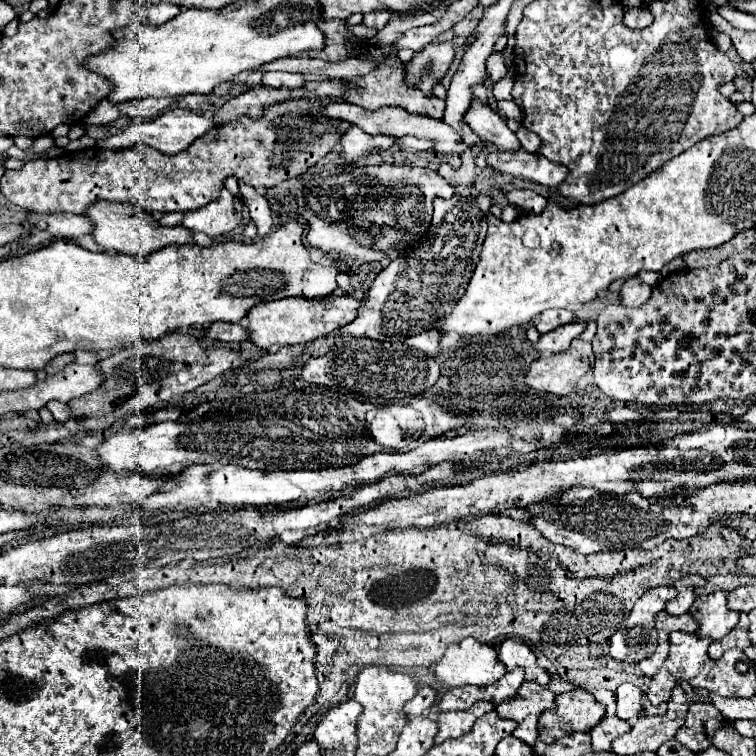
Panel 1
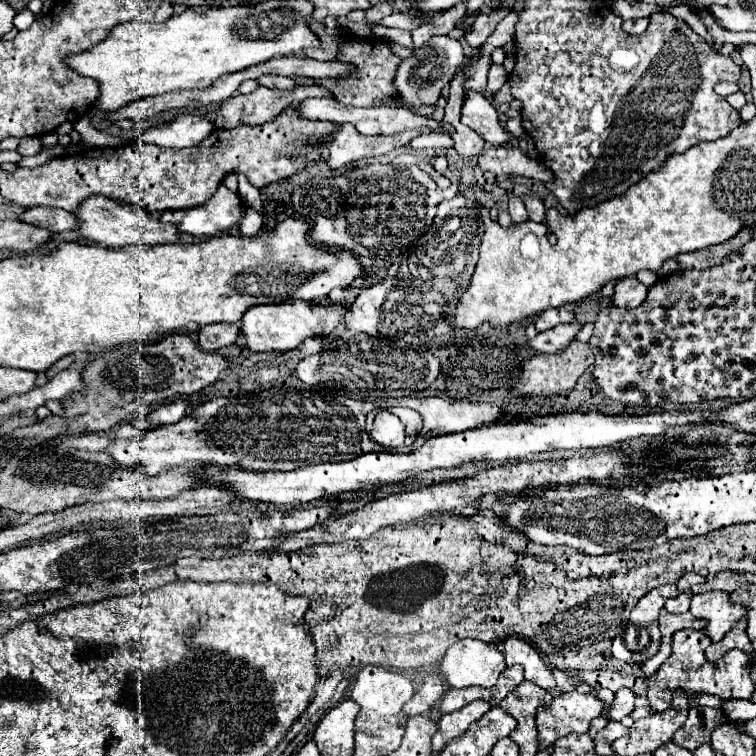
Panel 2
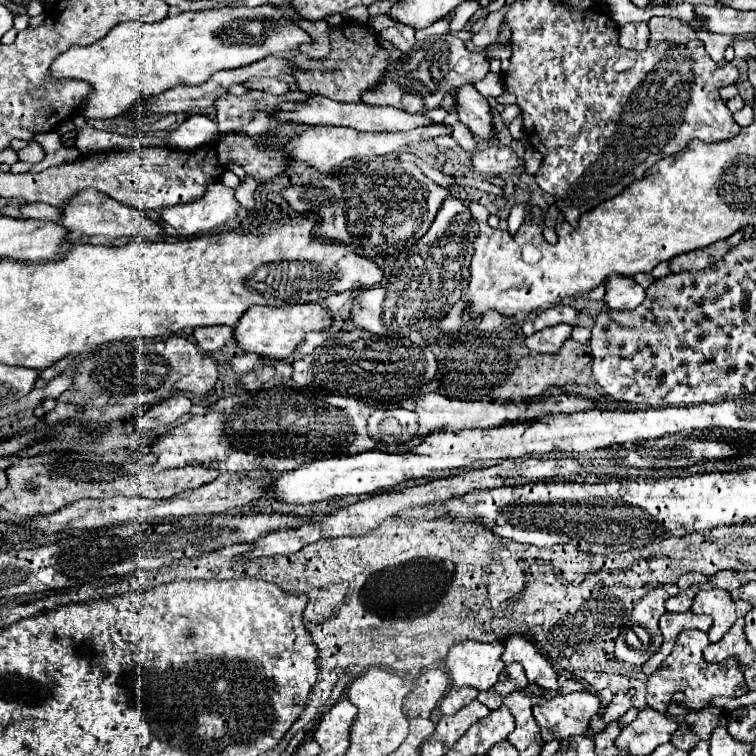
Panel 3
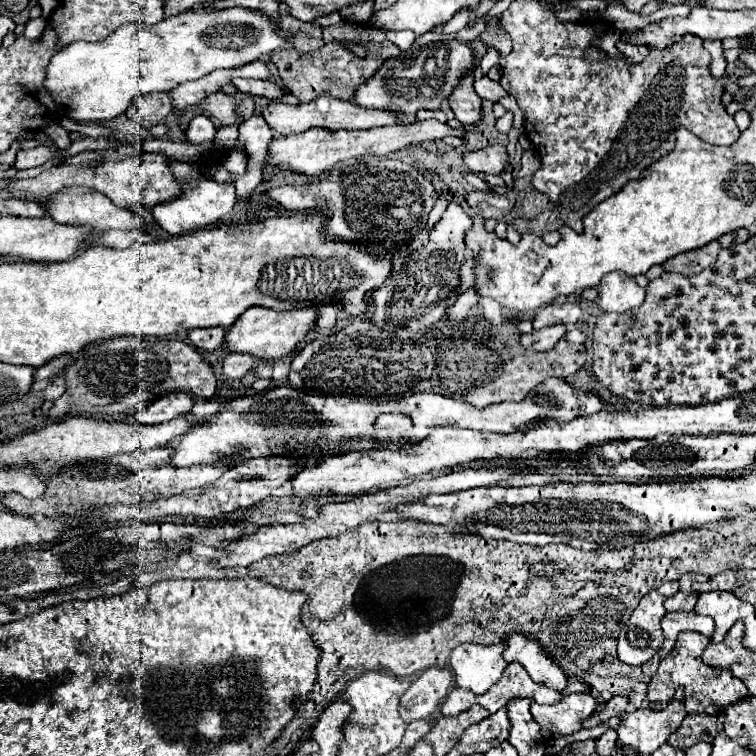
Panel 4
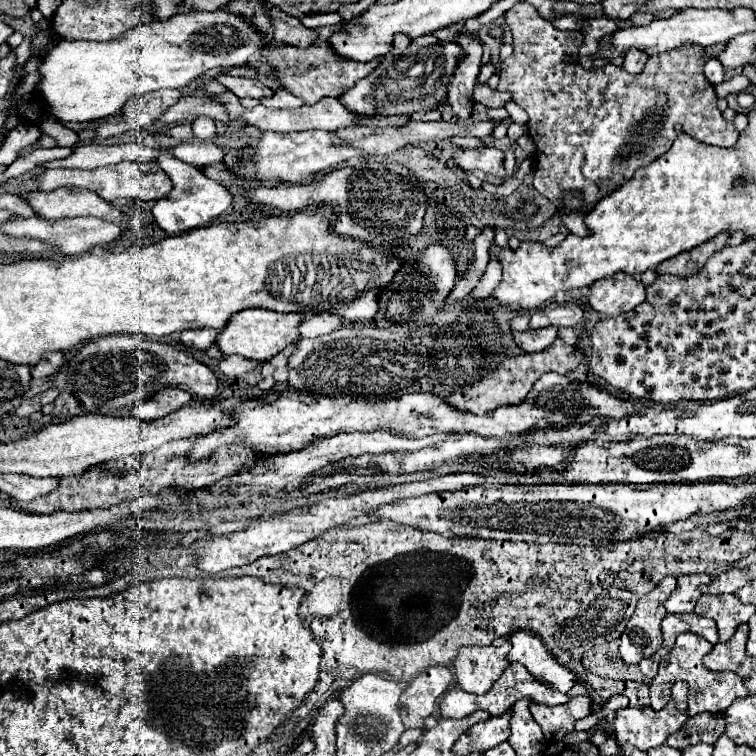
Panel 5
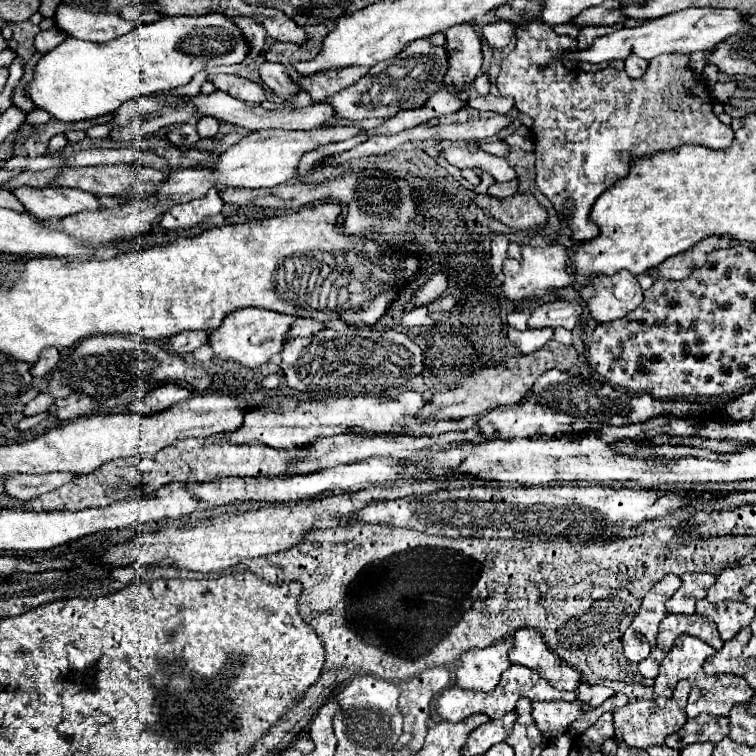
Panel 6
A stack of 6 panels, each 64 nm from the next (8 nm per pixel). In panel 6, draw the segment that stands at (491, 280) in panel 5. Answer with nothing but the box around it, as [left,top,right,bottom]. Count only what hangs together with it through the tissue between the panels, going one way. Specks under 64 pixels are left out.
[492,234,508,276]

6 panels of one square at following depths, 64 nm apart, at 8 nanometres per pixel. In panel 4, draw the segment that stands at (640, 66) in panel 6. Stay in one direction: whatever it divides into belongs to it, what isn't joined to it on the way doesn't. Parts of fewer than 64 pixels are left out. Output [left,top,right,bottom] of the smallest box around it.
[616,40,648,64]

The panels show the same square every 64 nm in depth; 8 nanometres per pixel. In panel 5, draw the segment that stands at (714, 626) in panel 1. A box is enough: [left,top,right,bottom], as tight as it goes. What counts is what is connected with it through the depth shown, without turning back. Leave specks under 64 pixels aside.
[694,594,754,642]

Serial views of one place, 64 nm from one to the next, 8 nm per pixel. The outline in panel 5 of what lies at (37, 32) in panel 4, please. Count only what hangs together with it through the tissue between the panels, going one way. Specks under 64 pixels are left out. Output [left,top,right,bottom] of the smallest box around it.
[16,38,32,66]

